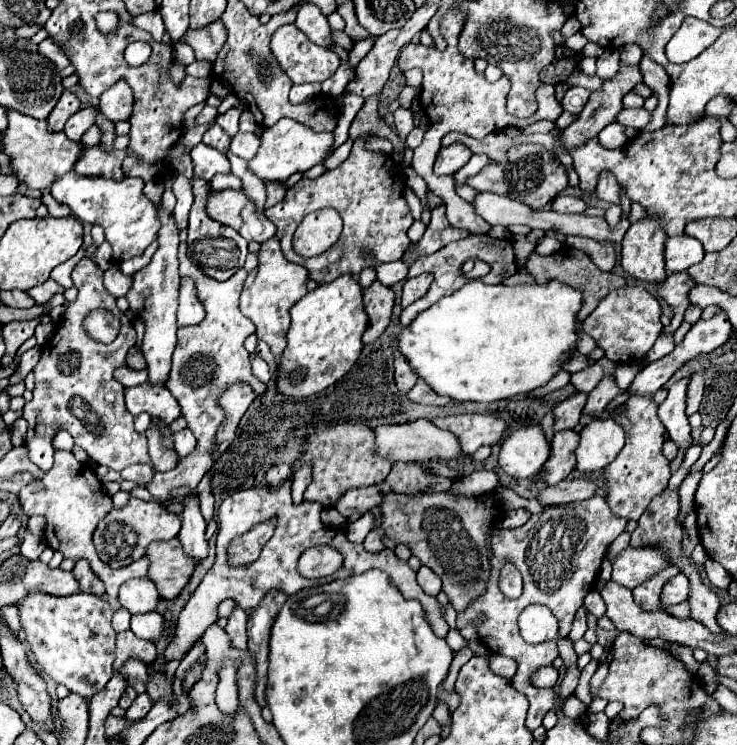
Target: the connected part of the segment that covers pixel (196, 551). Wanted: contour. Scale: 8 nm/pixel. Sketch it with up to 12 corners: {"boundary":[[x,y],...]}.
{"boundary":[[199,497],[183,501],[179,541],[201,565],[207,557],[205,519]]}

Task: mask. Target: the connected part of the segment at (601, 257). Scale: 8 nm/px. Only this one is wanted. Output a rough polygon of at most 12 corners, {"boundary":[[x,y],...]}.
{"boundary":[[583,237],[567,245],[587,253],[601,271],[615,265],[615,249]]}

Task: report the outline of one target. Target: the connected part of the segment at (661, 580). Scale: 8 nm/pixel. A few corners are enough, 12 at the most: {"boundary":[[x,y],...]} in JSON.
{"boundary":[[675,567],[659,571],[632,590],[637,605],[659,607],[661,589]]}

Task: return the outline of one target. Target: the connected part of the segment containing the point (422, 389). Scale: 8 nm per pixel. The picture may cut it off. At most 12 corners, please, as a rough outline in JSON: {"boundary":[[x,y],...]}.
{"boundary":[[421,379],[407,399],[421,405],[447,405],[449,397],[437,397]]}

